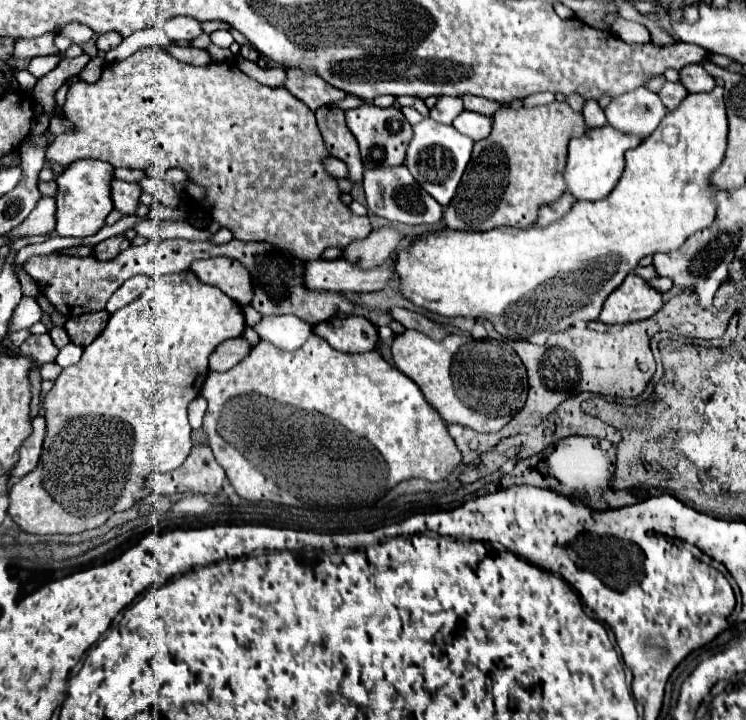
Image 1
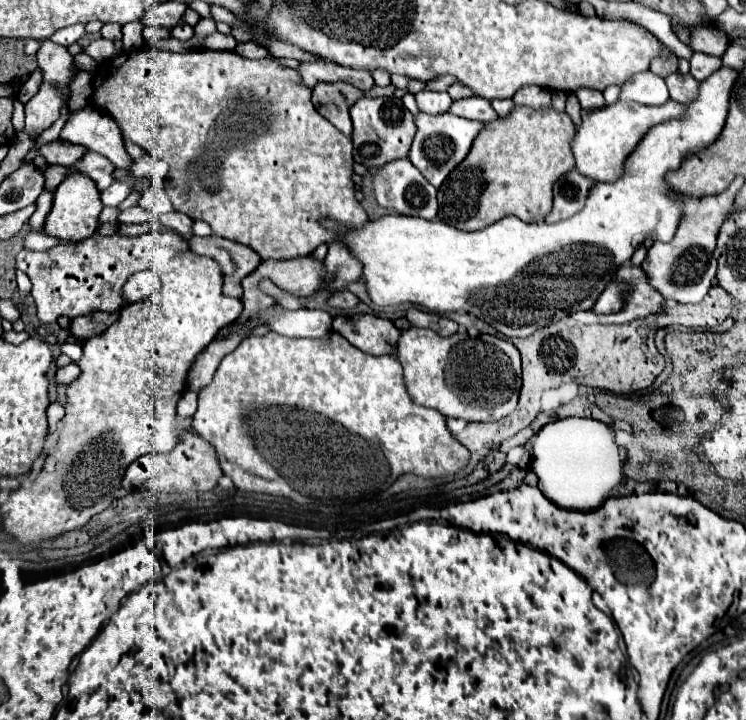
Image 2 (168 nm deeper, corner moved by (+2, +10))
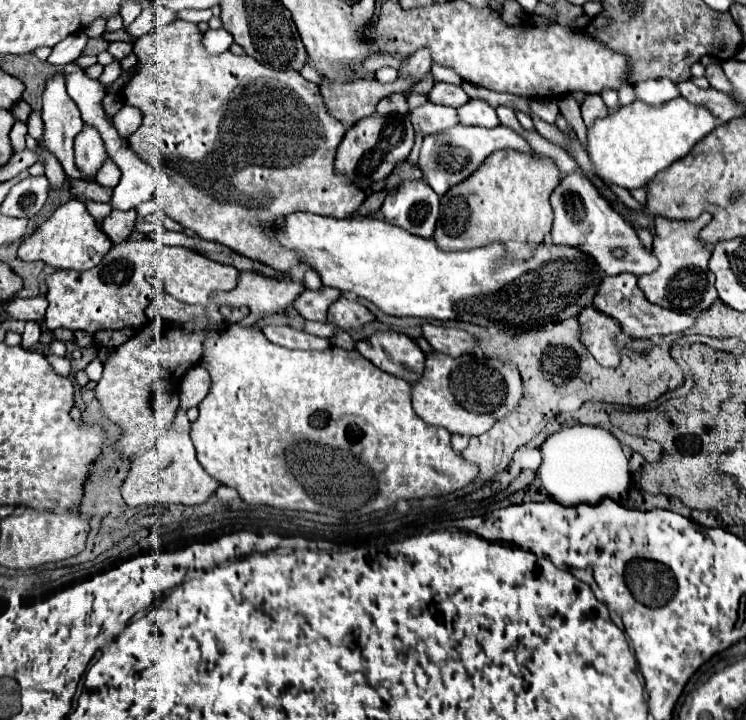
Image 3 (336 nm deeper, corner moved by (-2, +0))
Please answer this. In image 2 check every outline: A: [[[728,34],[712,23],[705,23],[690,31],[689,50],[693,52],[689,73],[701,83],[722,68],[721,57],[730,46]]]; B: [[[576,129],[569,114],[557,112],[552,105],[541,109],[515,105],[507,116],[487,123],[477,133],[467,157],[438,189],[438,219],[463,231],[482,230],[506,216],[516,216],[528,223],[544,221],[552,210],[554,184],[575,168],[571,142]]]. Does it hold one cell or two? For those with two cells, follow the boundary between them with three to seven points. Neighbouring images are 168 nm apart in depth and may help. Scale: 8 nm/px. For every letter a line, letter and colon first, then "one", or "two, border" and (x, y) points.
A: two, border (694, 53), (700, 51), (720, 57)
B: one

